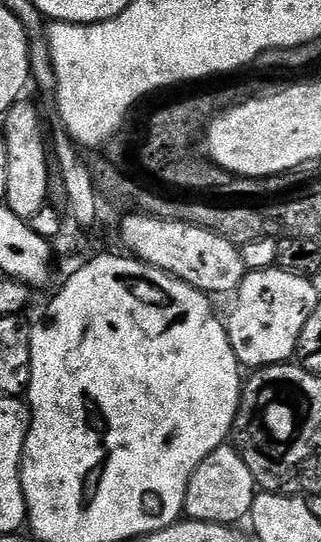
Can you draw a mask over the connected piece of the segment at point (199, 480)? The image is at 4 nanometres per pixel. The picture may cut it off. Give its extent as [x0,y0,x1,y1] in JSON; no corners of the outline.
[184,444,258,526]

